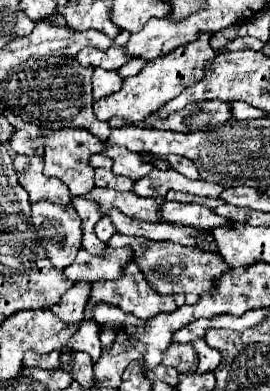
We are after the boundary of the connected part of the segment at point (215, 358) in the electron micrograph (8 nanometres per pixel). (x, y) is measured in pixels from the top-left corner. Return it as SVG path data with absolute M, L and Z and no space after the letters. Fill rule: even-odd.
M195 340L193 342L197 354L199 354L199 366L197 366L197 374L205 374L205 372L213 372L219 364L221 364L221 352L207 346L205 340Z

